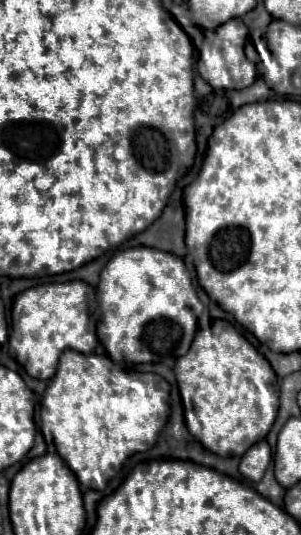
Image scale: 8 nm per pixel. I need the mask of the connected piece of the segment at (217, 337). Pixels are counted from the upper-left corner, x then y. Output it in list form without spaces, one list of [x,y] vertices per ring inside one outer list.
[[[214,320],[209,328],[199,329],[191,342],[191,348],[175,364],[175,376],[179,394],[183,398],[185,422],[189,432],[217,456],[238,456],[267,436],[279,408],[279,386],[277,376],[267,362],[235,328],[225,320]]]

